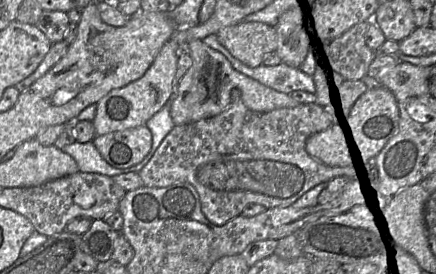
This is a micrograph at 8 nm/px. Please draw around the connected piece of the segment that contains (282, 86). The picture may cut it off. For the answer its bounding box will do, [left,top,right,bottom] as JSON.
[203,35,314,94]

